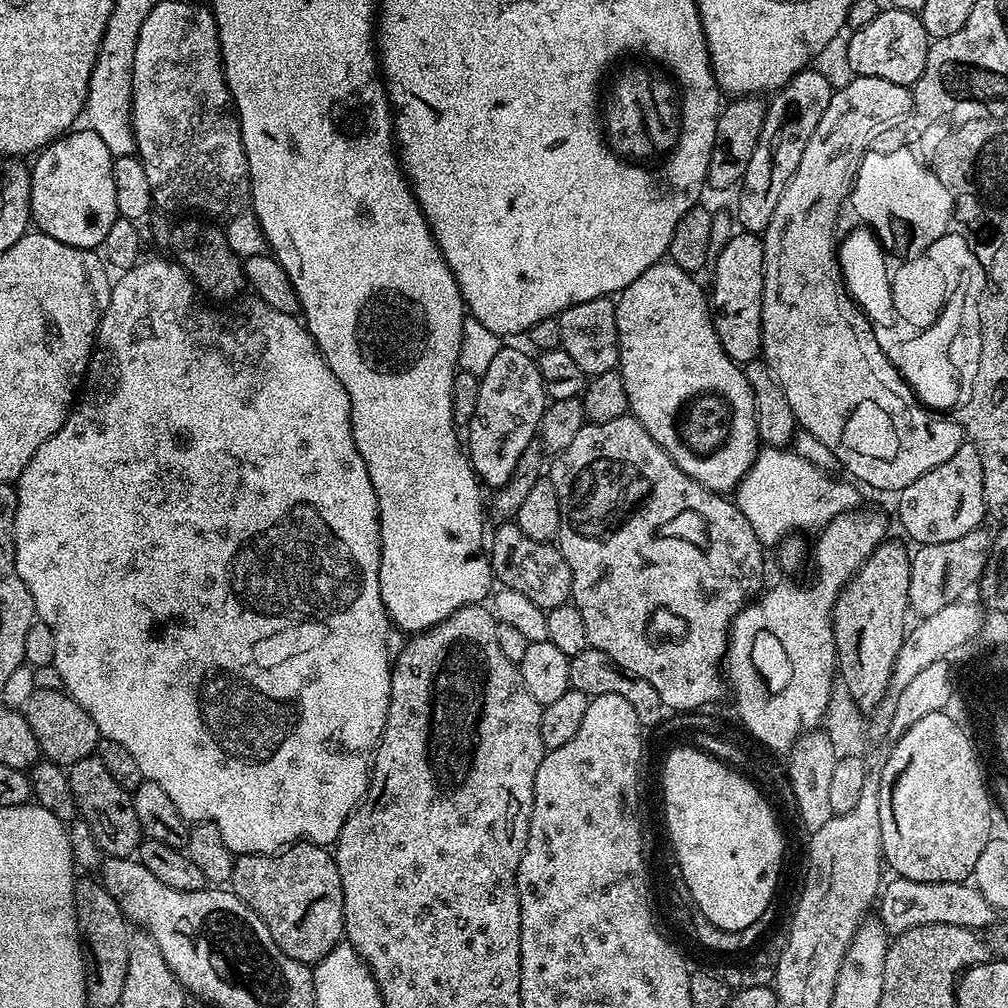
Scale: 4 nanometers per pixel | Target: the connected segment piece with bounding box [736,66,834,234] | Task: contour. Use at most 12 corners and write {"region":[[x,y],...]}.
{"region":[[809,66],[771,97],[738,185],[736,220],[763,234],[834,84]]}

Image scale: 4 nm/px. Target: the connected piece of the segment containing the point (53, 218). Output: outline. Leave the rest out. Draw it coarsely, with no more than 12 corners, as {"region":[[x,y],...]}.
{"region":[[90,130],[30,164],[31,223],[99,249],[118,218],[113,159]]}

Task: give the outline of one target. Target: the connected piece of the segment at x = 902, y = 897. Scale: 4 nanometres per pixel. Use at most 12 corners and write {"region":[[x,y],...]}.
{"region":[[892,878],[878,896],[884,931],[949,924],[984,930],[998,913],[968,882]]}

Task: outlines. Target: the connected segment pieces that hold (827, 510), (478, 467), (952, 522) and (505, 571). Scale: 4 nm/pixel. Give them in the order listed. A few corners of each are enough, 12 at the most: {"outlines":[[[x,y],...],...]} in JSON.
{"outlines":[[[764,446],[734,502],[761,544],[861,507],[861,489]],[[500,348],[466,427],[485,489],[510,480],[537,439],[542,374]],[[971,442],[898,493],[913,545],[954,542],[986,520]],[[515,522],[490,536],[503,587],[545,610],[569,603],[572,575],[559,547]]]}

